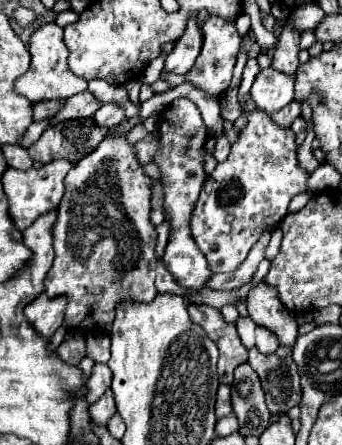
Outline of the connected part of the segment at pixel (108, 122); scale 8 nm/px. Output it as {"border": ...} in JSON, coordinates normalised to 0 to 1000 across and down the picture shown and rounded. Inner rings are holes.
{"border":[[[313,231],[313,236],[295,236],[278,258],[272,258],[272,272],[284,285],[313,285],[313,290],[330,290],[336,281],[348,281],[354,272],[365,267],[365,254],[348,236],[330,236],[330,231]]]}

